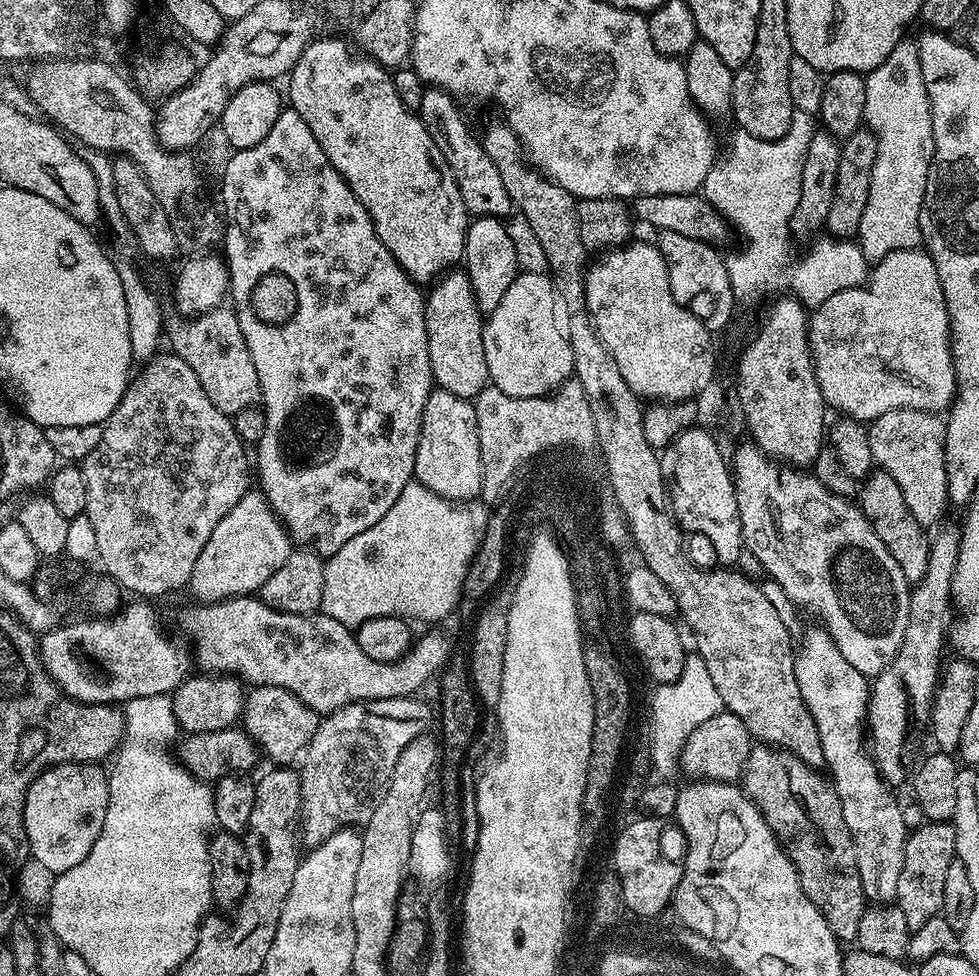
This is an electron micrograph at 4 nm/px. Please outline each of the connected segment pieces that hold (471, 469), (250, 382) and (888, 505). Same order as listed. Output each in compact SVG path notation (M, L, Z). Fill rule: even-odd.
M441 388L433 389L423 410L413 477L417 483L451 500L464 502L464 499L478 496L483 491L484 468L481 466L481 444L478 442L476 409L471 401L460 399Z
M219 306L197 318L184 318L179 322L181 324L176 324L173 328L171 325L170 328L171 351L182 358L182 362L186 362L186 366L190 366L194 374L198 374L198 382L210 397L210 402L214 402L218 410L231 417L259 405L261 398L257 370L250 358L249 347L242 336L235 311Z
M873 470L864 477L858 488L858 507L878 538L882 538L882 546L890 550L890 558L902 566L902 574L909 585L915 586L926 574L926 562L929 558L930 540L924 532L925 525L910 514L910 506L906 506L906 498L902 498L902 490L898 482L890 478L890 474L883 470Z

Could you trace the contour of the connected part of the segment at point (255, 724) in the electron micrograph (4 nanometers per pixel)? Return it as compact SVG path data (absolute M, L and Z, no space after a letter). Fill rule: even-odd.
M255 685L245 695L242 727L249 738L265 757L268 756L276 766L288 766L292 759L299 757L307 749L309 742L318 730L322 716L315 712L302 698L290 694L290 690L282 690L278 686Z

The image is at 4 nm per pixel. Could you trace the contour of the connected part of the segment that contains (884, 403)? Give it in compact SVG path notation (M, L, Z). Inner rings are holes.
M917 246L886 254L886 258L879 261L869 271L868 279L863 286L842 290L838 294L834 294L834 298L826 298L826 302L822 302L822 306L811 313L808 322L808 349L812 351L812 365L816 371L818 386L822 390L825 405L829 409L841 408L844 411L841 413L849 420L871 422L882 414L886 414L886 410L895 408L913 408L940 414L951 409L952 401L956 399L956 371L952 361L952 332L948 328L946 298L942 294L942 282L938 278L938 270L923 247Z

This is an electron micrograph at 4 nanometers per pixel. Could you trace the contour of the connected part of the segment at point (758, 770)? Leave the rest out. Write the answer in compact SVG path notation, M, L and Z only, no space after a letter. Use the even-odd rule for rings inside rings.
M756 746L753 747L750 758L744 767L742 787L744 793L751 798L754 806L762 814L762 818L766 818L766 812L770 812L770 816L776 814L778 790L784 790L784 792L788 790L790 794L796 794L798 798L802 798L806 802L814 820L828 834L838 834L842 830L842 824L840 824L842 806L838 802L835 787L823 775L821 775L822 777L820 775L819 771L809 768L790 752L777 750L771 746Z

